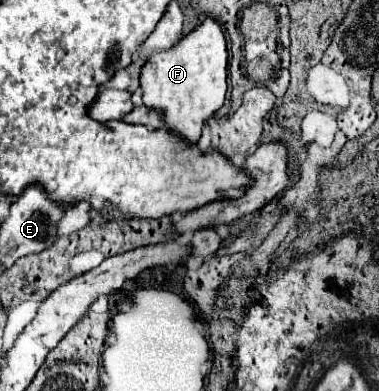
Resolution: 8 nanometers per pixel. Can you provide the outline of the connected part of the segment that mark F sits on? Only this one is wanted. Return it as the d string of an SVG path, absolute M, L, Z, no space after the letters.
M208 17L190 35L182 37L172 49L154 53L142 67L140 85L144 93L144 105L162 113L164 129L170 129L180 139L186 139L188 145L196 145L202 127L224 103L228 87L226 65L228 51L222 27L212 17Z

